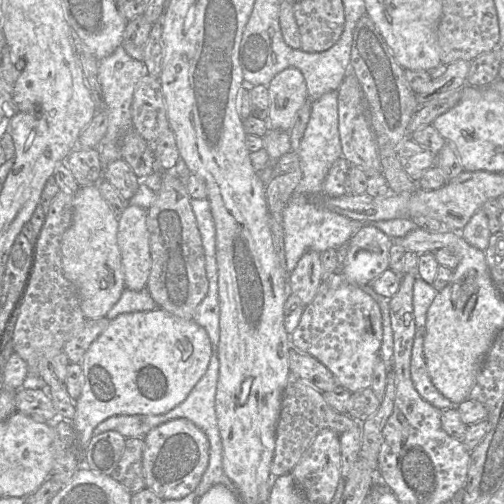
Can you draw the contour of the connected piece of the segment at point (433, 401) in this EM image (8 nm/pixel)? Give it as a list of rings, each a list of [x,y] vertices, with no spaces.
[[[416,328],[410,364],[413,385],[419,395],[434,407],[442,411],[457,408],[457,405],[442,395],[431,381],[423,353],[424,336],[425,328]]]

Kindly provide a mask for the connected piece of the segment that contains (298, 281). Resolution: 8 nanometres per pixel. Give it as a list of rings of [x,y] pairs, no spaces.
[[[308,250],[297,263],[295,269],[287,275],[288,293],[296,295],[304,304],[310,304],[317,294],[318,288],[323,280],[323,267],[321,262],[321,253]]]

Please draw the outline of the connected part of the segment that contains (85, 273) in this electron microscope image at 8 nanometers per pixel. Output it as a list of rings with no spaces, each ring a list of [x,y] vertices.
[[[97,184],[80,187],[74,194],[71,225],[62,236],[61,260],[64,275],[75,286],[87,320],[105,317],[125,289],[117,232],[118,217],[102,198]]]

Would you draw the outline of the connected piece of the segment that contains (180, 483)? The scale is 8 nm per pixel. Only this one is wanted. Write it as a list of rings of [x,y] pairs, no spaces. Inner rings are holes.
[[[177,418],[153,428],[144,437],[143,472],[147,488],[160,499],[181,499],[193,492],[209,461],[209,441],[194,423]]]

